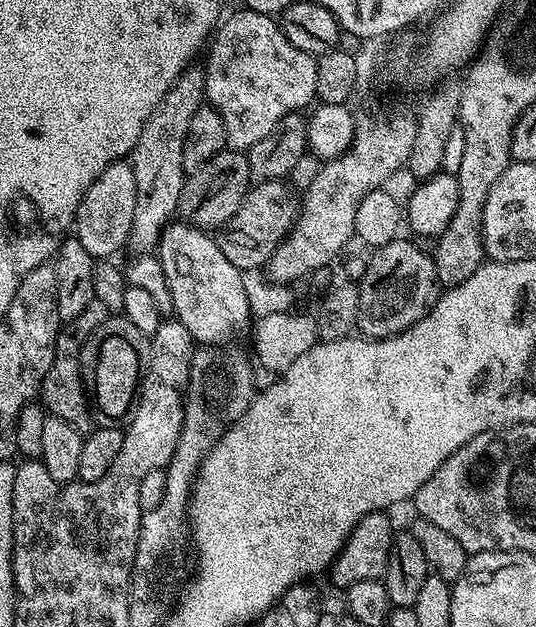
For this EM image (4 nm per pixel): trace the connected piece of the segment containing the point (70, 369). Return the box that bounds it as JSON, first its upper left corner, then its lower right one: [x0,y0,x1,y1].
[38,300,112,435]

